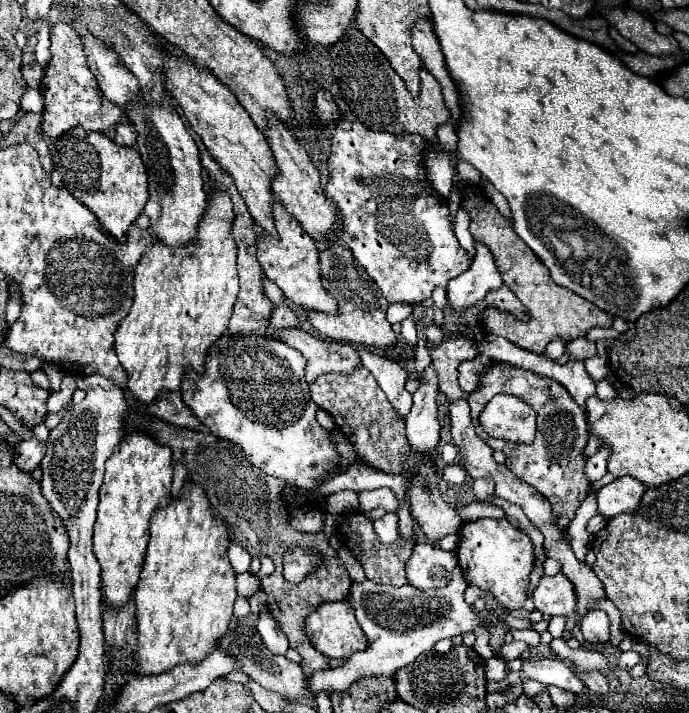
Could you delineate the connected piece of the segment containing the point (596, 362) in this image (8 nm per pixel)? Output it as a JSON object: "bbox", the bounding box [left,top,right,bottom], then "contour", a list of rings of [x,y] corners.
{"bbox":[585,357,609,381],"contour":[[[591,357],[585,361],[585,369],[595,381],[601,381],[609,373],[609,361],[605,357]]]}

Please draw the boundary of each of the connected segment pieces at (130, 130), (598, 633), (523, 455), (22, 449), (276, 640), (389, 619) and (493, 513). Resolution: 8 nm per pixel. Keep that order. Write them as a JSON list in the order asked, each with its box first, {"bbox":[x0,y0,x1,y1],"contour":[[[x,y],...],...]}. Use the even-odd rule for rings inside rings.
[{"bbox":[115,123,137,147],"contour":[[[119,123],[115,127],[115,143],[117,145],[127,145],[127,147],[135,147],[137,141],[137,133],[135,133],[135,125],[131,123]]]},{"bbox":[581,611,609,643],"contour":[[[589,611],[581,619],[581,633],[585,641],[607,643],[609,641],[609,617],[605,611]]]},{"bbox":[469,363,589,517],"contour":[[[489,363],[483,371],[479,371],[479,387],[469,395],[469,407],[475,431],[481,435],[481,439],[495,451],[503,451],[507,455],[507,469],[535,487],[545,499],[549,499],[553,511],[557,515],[571,515],[575,517],[577,507],[589,493],[589,481],[583,475],[583,449],[587,445],[587,421],[583,409],[573,401],[569,391],[557,383],[555,379],[537,375],[533,371],[509,365],[509,363]],[[497,393],[509,393],[517,395],[519,399],[527,401],[537,411],[537,435],[533,443],[509,443],[491,437],[489,433],[479,427],[479,415],[483,407],[497,395]]]},{"bbox":[15,439,45,473],"contour":[[[37,439],[21,441],[15,449],[15,465],[23,473],[31,473],[35,467],[39,467],[43,455],[45,455],[45,445],[41,441]]]},{"bbox":[257,609,287,655],"contour":[[[265,609],[263,613],[259,613],[257,619],[257,631],[265,643],[265,647],[275,653],[275,655],[283,655],[287,651],[287,637],[283,635],[279,623],[275,623],[275,619],[271,619],[271,613]]]},{"bbox":[309,567,493,693],"contour":[[[459,567],[453,569],[453,575],[445,587],[431,589],[431,591],[419,591],[413,585],[393,587],[369,579],[357,583],[357,587],[351,587],[349,603],[355,609],[357,621],[369,641],[369,647],[363,653],[355,653],[353,657],[349,657],[343,667],[335,667],[311,675],[309,677],[311,687],[315,687],[315,693],[345,691],[347,687],[351,687],[351,683],[363,677],[395,675],[395,671],[413,663],[419,655],[429,653],[437,641],[453,639],[455,635],[463,635],[463,633],[473,633],[477,637],[473,649],[483,659],[489,659],[493,655],[493,649],[489,645],[491,627],[485,621],[481,621],[479,613],[471,605],[465,603],[463,591],[465,591],[465,579]]]},{"bbox":[459,503,505,521],"contour":[[[469,503],[467,507],[459,509],[463,521],[473,521],[473,519],[481,519],[481,517],[489,517],[489,519],[503,519],[505,513],[501,507],[489,505],[489,503]]]}]

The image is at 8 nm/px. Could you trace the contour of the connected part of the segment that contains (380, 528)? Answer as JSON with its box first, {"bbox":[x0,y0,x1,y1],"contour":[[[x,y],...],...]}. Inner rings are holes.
{"bbox":[375,513,399,543],"contour":[[[385,513],[383,517],[375,519],[375,533],[383,543],[391,543],[395,539],[399,539],[397,533],[397,515],[395,513]]]}

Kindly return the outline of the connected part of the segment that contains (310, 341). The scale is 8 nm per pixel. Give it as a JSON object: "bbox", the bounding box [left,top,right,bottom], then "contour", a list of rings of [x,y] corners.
{"bbox":[271,327,359,383],"contour":[[[287,327],[287,329],[273,329],[271,335],[275,341],[297,349],[307,365],[305,365],[305,381],[311,383],[323,373],[351,373],[359,363],[357,349],[345,341],[331,341],[319,339],[307,333],[301,327]]]}

